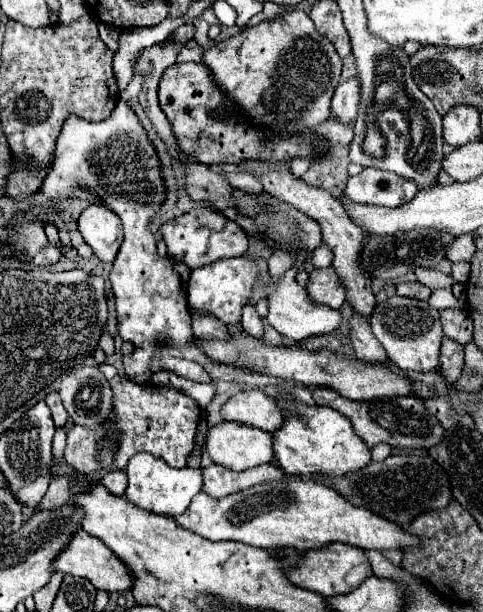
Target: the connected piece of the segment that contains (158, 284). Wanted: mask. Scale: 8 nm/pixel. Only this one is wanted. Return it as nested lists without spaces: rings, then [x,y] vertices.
[[[119,100],[113,114],[101,122],[87,122],[75,114],[65,118],[53,160],[41,180],[41,192],[49,200],[65,200],[77,198],[77,190],[95,194],[123,222],[125,240],[111,270],[119,336],[135,348],[129,358],[123,358],[123,368],[133,382],[149,384],[153,376],[149,360],[159,348],[187,350],[193,346],[195,334],[187,308],[187,280],[191,268],[181,260],[157,254],[157,238],[151,230],[151,222],[165,202],[167,188],[157,150],[125,100]]]

